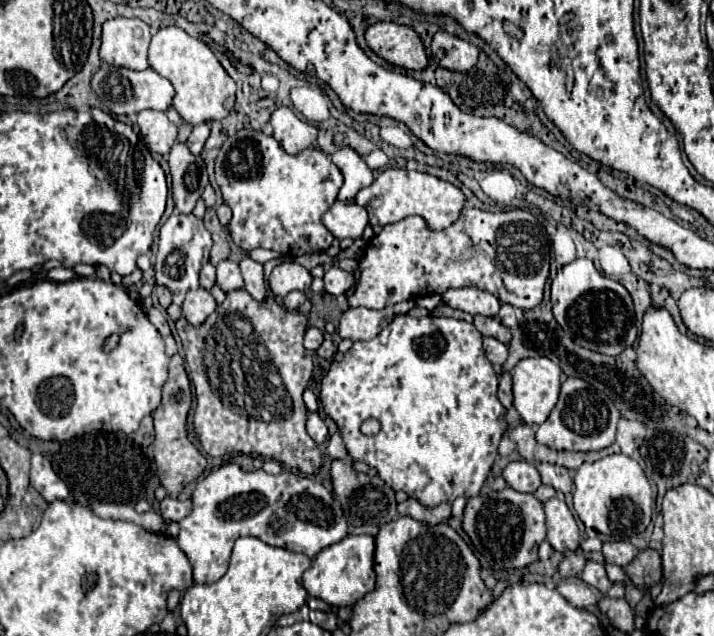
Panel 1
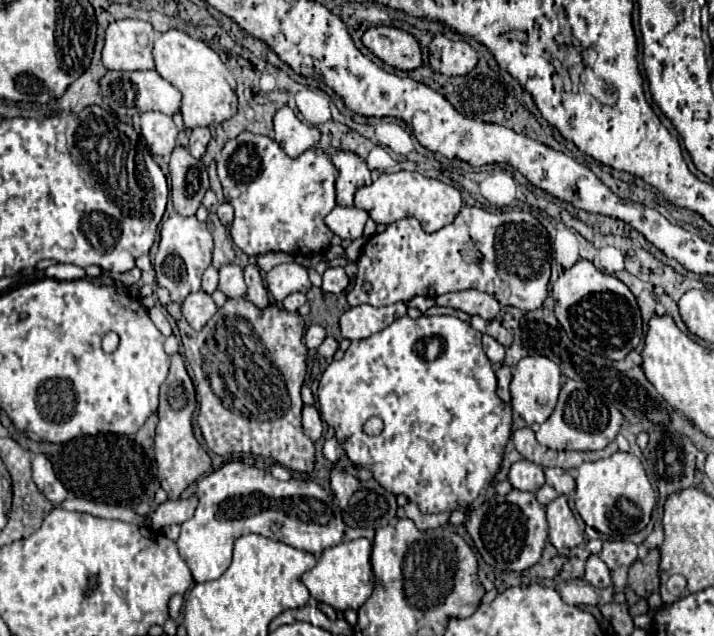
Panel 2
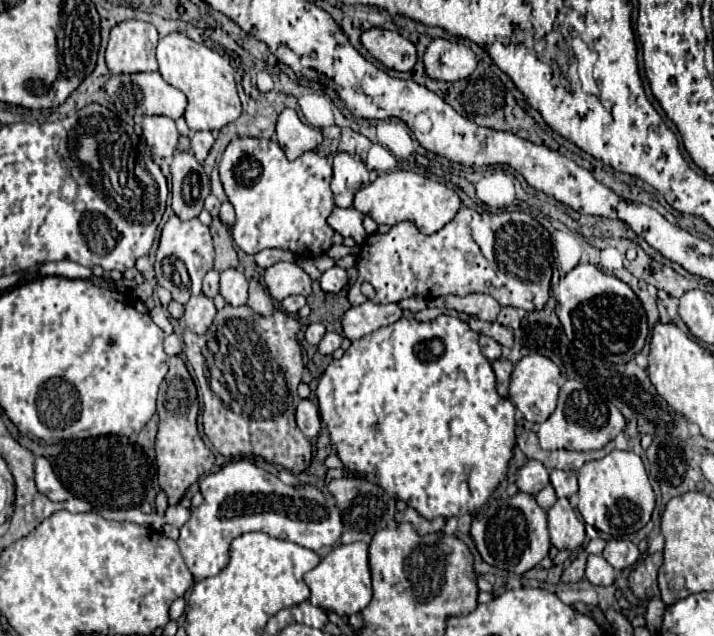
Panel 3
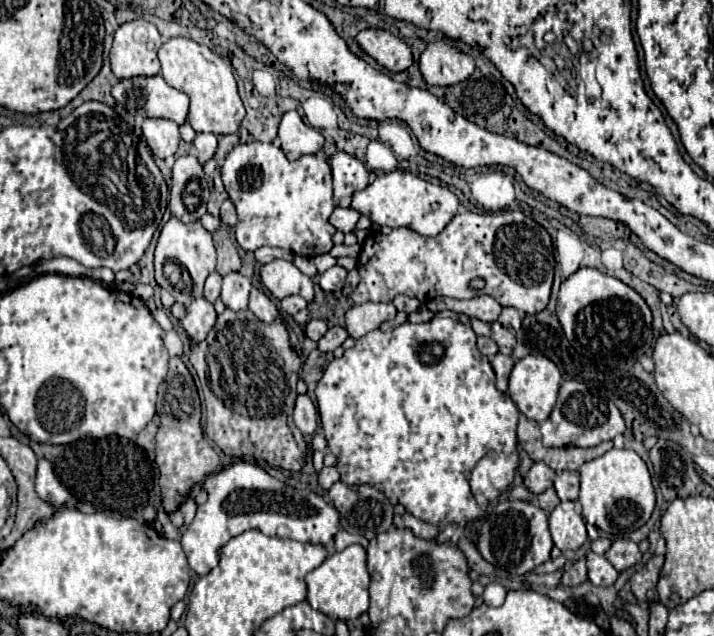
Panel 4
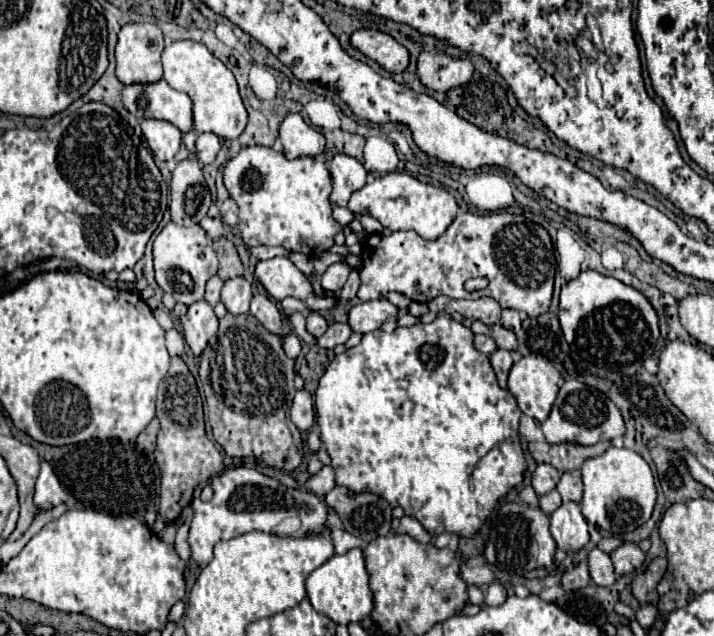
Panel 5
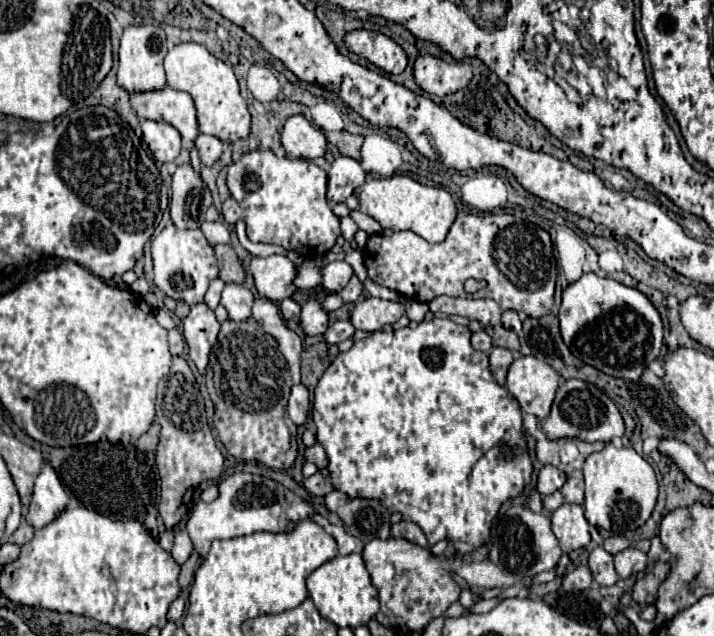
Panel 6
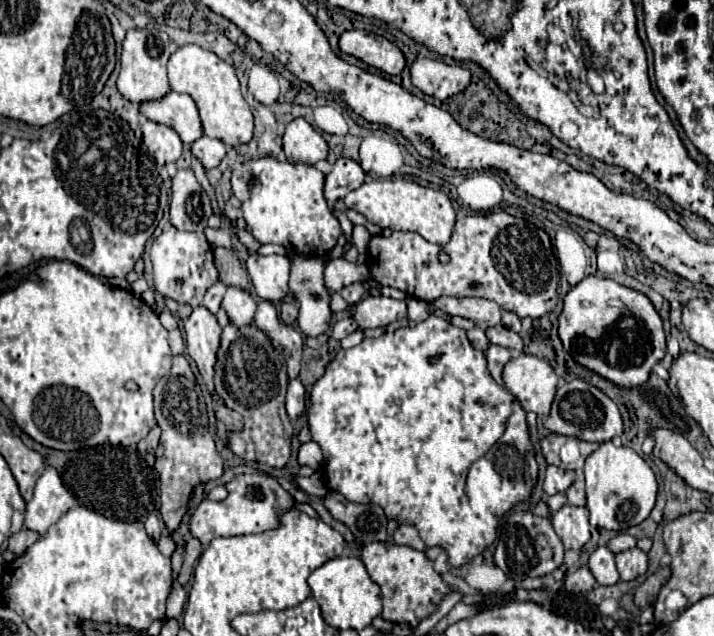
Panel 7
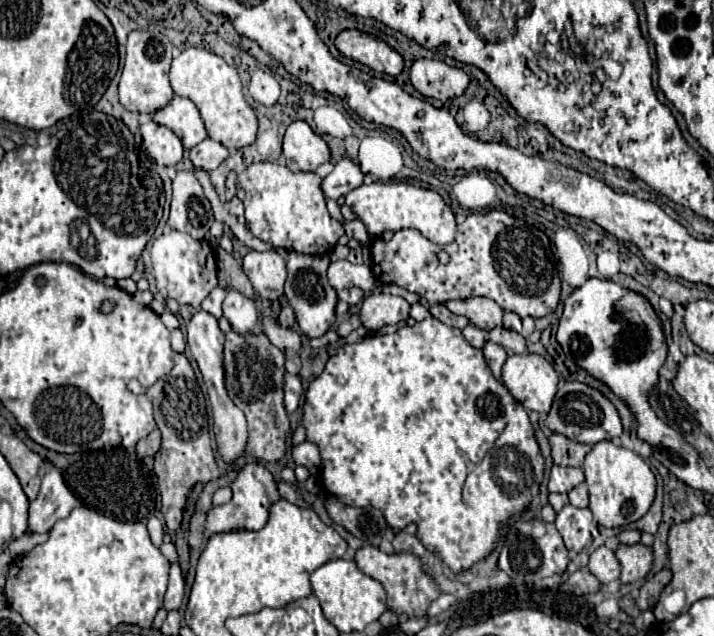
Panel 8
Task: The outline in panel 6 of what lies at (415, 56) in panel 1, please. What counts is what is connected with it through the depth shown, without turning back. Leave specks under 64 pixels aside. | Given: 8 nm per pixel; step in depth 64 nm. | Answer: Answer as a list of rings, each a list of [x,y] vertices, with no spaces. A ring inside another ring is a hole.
[[[352,30],[344,36],[344,46],[388,74],[400,74],[408,64],[404,50],[380,32]]]

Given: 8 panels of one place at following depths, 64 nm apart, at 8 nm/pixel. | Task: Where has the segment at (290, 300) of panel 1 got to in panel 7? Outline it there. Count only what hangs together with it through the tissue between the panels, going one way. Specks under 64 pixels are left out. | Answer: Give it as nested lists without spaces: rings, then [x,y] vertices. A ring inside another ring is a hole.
[[[284,302],[280,306],[280,318],[282,318],[284,324],[292,326],[296,322],[296,318],[298,318],[298,306],[294,302]]]

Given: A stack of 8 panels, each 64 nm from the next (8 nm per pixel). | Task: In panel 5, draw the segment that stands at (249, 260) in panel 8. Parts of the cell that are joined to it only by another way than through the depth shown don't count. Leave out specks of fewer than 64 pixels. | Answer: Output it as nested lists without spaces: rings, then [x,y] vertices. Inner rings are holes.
[[[270,258],[260,260],[254,266],[254,274],[274,300],[284,300],[288,296],[306,300],[309,308],[314,310],[326,310],[335,307],[339,299],[331,296],[317,297],[312,294],[310,280],[288,260],[288,258]]]

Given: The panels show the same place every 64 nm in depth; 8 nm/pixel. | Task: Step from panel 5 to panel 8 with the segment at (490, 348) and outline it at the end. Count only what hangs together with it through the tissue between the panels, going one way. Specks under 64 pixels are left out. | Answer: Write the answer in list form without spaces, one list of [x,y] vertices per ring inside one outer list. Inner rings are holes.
[[[468,324],[468,326],[462,330],[462,334],[464,334],[464,338],[466,338],[472,346],[476,346],[476,348],[482,348],[482,346],[484,346],[484,342],[486,342],[484,332],[482,332],[480,328],[472,326],[472,324]]]

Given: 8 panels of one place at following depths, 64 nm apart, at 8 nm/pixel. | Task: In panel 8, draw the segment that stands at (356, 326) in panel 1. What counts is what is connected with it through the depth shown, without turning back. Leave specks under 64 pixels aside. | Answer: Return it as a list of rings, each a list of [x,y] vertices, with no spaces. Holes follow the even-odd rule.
[[[370,294],[360,308],[362,326],[378,330],[386,324],[398,324],[410,316],[410,304],[402,296],[394,294]]]

